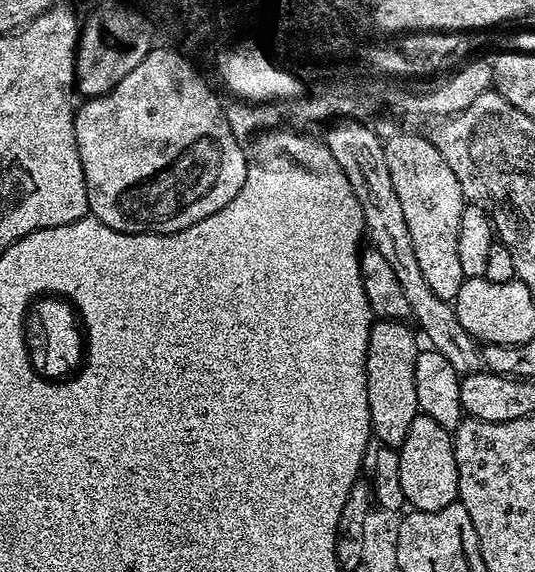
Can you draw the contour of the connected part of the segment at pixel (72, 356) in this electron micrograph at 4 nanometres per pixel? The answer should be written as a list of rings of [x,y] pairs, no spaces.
[[[52,286],[45,288],[38,293],[32,293],[24,301],[21,308],[25,312],[25,324],[31,328],[31,338],[27,340],[27,348],[23,359],[23,366],[27,366],[27,371],[31,378],[40,381],[41,385],[49,385],[49,376],[53,378],[52,388],[60,389],[65,388],[65,382],[71,382],[75,378],[75,366],[81,364],[81,356],[87,352],[87,348],[91,346],[91,337],[85,334],[83,330],[89,330],[89,326],[81,320],[77,320],[77,314],[81,312],[79,306],[75,306],[63,292],[59,291],[59,286]]]

